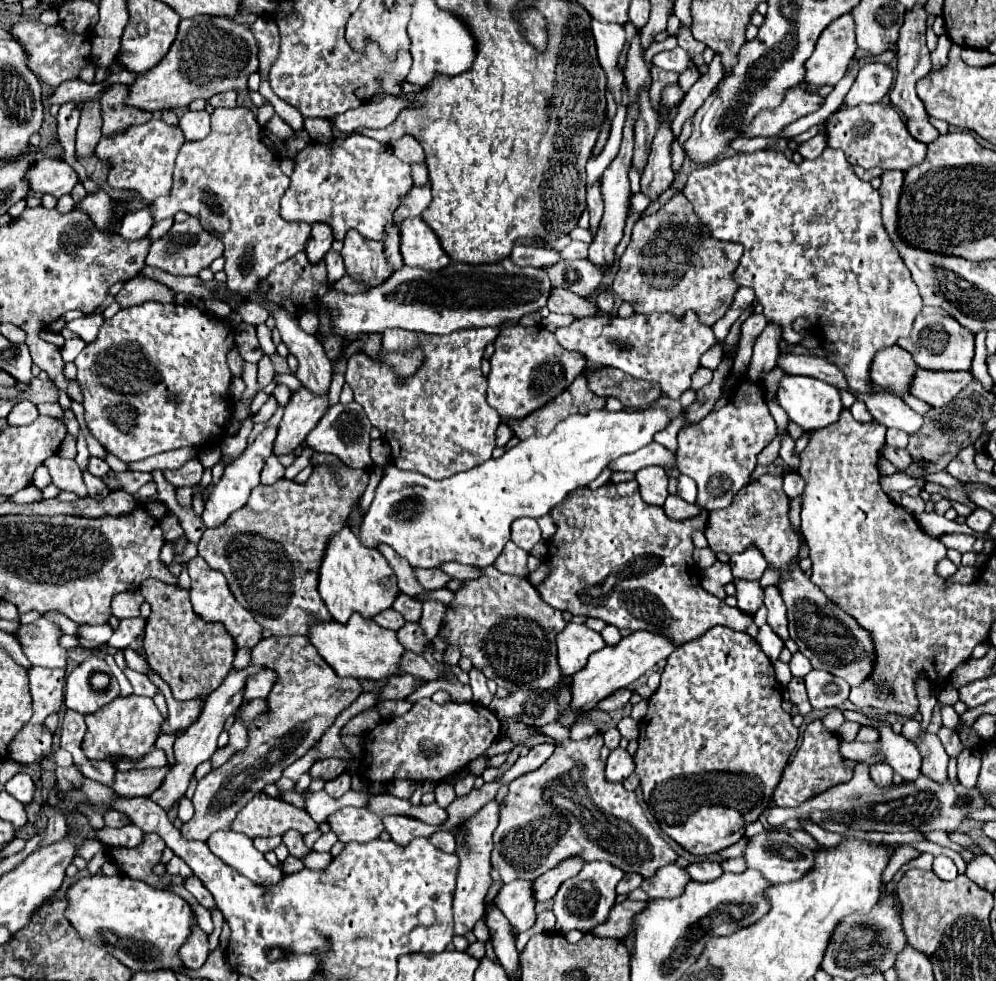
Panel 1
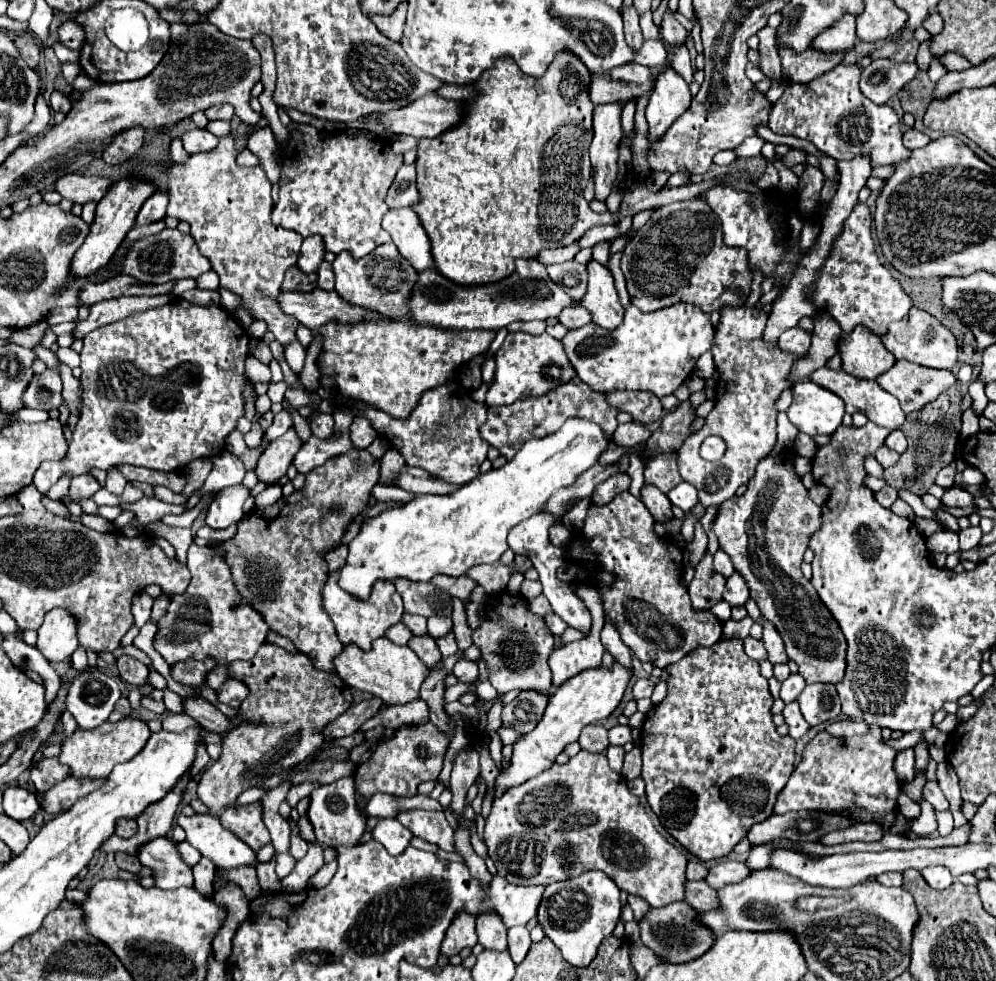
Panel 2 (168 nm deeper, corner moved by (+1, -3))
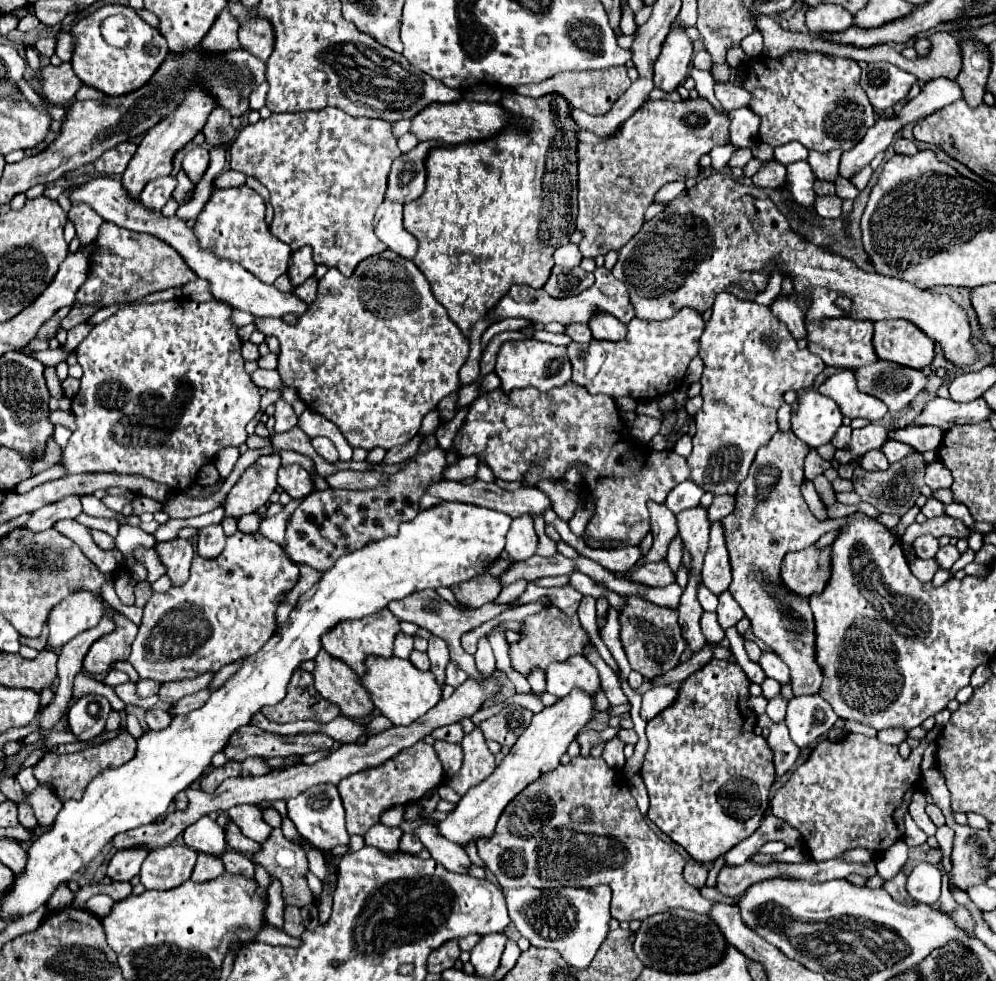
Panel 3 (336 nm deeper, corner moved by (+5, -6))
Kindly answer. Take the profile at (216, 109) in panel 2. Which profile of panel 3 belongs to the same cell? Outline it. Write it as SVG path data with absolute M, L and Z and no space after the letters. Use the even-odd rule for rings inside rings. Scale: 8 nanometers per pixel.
M216 107L206 125L204 125L204 137L210 147L228 147L234 141L234 127L232 127L232 115L224 107Z

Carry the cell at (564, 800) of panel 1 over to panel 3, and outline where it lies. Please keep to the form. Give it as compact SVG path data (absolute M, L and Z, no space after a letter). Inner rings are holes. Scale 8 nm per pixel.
M574 757L568 765L558 765L558 769L552 773L546 773L542 779L530 783L522 795L518 795L518 799L512 799L512 803L500 815L494 837L484 841L480 839L476 847L480 859L496 875L502 889L596 887L602 883L610 885L614 893L610 911L616 921L644 921L650 915L676 907L708 913L714 905L712 901L706 901L696 887L690 887L684 881L682 869L686 865L686 859L648 827L646 819L636 807L634 797L630 795L626 775L618 769L608 767L602 757Z

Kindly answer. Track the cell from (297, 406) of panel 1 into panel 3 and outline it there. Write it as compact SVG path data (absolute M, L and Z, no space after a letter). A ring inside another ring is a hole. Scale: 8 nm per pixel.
M276 453L262 455L256 463L252 463L228 493L224 503L224 517L240 519L242 515L254 513L258 507L266 505L278 485L278 467L280 457Z

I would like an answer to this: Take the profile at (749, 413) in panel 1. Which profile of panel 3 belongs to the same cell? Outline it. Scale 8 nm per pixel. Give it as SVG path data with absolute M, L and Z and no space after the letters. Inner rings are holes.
M720 293L716 297L712 319L706 323L700 339L698 355L704 361L704 373L700 379L704 405L696 413L696 435L692 439L694 449L688 457L688 465L692 469L690 479L694 483L700 483L700 487L704 491L710 491L712 495L734 495L752 465L756 451L770 441L770 435L774 435L774 431L778 431L776 411L784 403L784 393L790 389L808 389L814 383L816 375L822 373L824 363L808 349L798 349L788 327L772 315L770 307L758 305L754 301L742 301L732 293Z

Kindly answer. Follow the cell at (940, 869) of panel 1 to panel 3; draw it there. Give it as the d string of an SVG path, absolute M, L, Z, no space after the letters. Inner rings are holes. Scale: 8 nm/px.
M922 863L916 865L906 879L906 891L908 895L916 901L916 903L924 903L924 905L934 905L940 897L940 887L942 887L942 875L940 871L930 865L930 863Z

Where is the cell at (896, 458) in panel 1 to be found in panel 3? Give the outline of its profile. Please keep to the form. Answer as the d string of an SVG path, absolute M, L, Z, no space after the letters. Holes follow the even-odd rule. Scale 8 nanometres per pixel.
M870 451L862 457L860 465L866 471L884 471L884 469L888 469L888 459L884 457L882 451Z

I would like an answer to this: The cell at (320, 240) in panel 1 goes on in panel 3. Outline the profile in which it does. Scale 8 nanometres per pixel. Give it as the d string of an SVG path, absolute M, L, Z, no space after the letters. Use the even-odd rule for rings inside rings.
M302 247L302 251L292 253L290 263L288 263L288 277L290 277L290 283L294 283L294 287L310 279L314 271L316 271L316 263L312 261L310 247Z

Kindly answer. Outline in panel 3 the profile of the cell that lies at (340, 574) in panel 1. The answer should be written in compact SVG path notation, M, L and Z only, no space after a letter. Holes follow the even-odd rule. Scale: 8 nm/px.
M382 609L366 619L356 619L354 623L340 623L338 627L334 627L334 631L330 631L330 635L326 635L326 639L322 639L322 649L332 655L334 659L344 661L358 677L362 677L366 673L366 657L376 655L376 657L392 657L392 647L394 647L394 637L400 631L400 621L394 619L394 615L390 615L388 609Z

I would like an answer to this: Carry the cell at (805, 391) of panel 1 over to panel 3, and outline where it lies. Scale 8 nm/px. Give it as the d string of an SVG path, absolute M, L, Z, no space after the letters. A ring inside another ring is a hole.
M804 391L792 413L792 431L808 447L820 447L832 441L834 433L842 425L842 413L838 405L820 395L818 391Z

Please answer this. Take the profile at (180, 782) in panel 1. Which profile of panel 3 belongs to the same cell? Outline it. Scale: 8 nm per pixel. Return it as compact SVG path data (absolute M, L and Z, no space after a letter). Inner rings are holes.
M142 849L118 851L108 865L108 877L112 881L130 881L132 877L138 875L144 859L146 859L146 851Z

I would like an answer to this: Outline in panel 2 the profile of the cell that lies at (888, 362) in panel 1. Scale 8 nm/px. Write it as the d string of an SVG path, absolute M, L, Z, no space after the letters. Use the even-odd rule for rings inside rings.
M856 326L850 336L844 334L838 352L842 356L842 368L860 380L876 380L896 362L894 354L886 350L882 340L872 332L866 332L864 326Z

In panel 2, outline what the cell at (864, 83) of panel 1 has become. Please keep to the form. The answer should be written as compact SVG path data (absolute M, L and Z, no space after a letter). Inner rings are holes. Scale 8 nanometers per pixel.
M874 60L862 68L860 92L874 104L886 104L916 76L916 72L916 62L896 64L892 60Z

